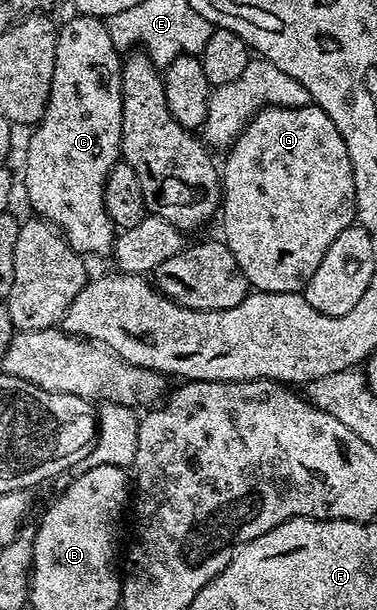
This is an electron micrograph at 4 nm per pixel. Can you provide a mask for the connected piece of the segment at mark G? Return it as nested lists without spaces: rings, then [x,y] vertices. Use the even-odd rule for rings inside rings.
[[[315,104],[303,107],[268,106],[258,111],[232,145],[225,166],[220,167],[221,205],[219,223],[225,229],[223,241],[247,276],[254,291],[300,294],[315,276],[319,260],[331,248],[331,240],[343,228],[357,222],[357,193],[351,156],[339,128]]]

